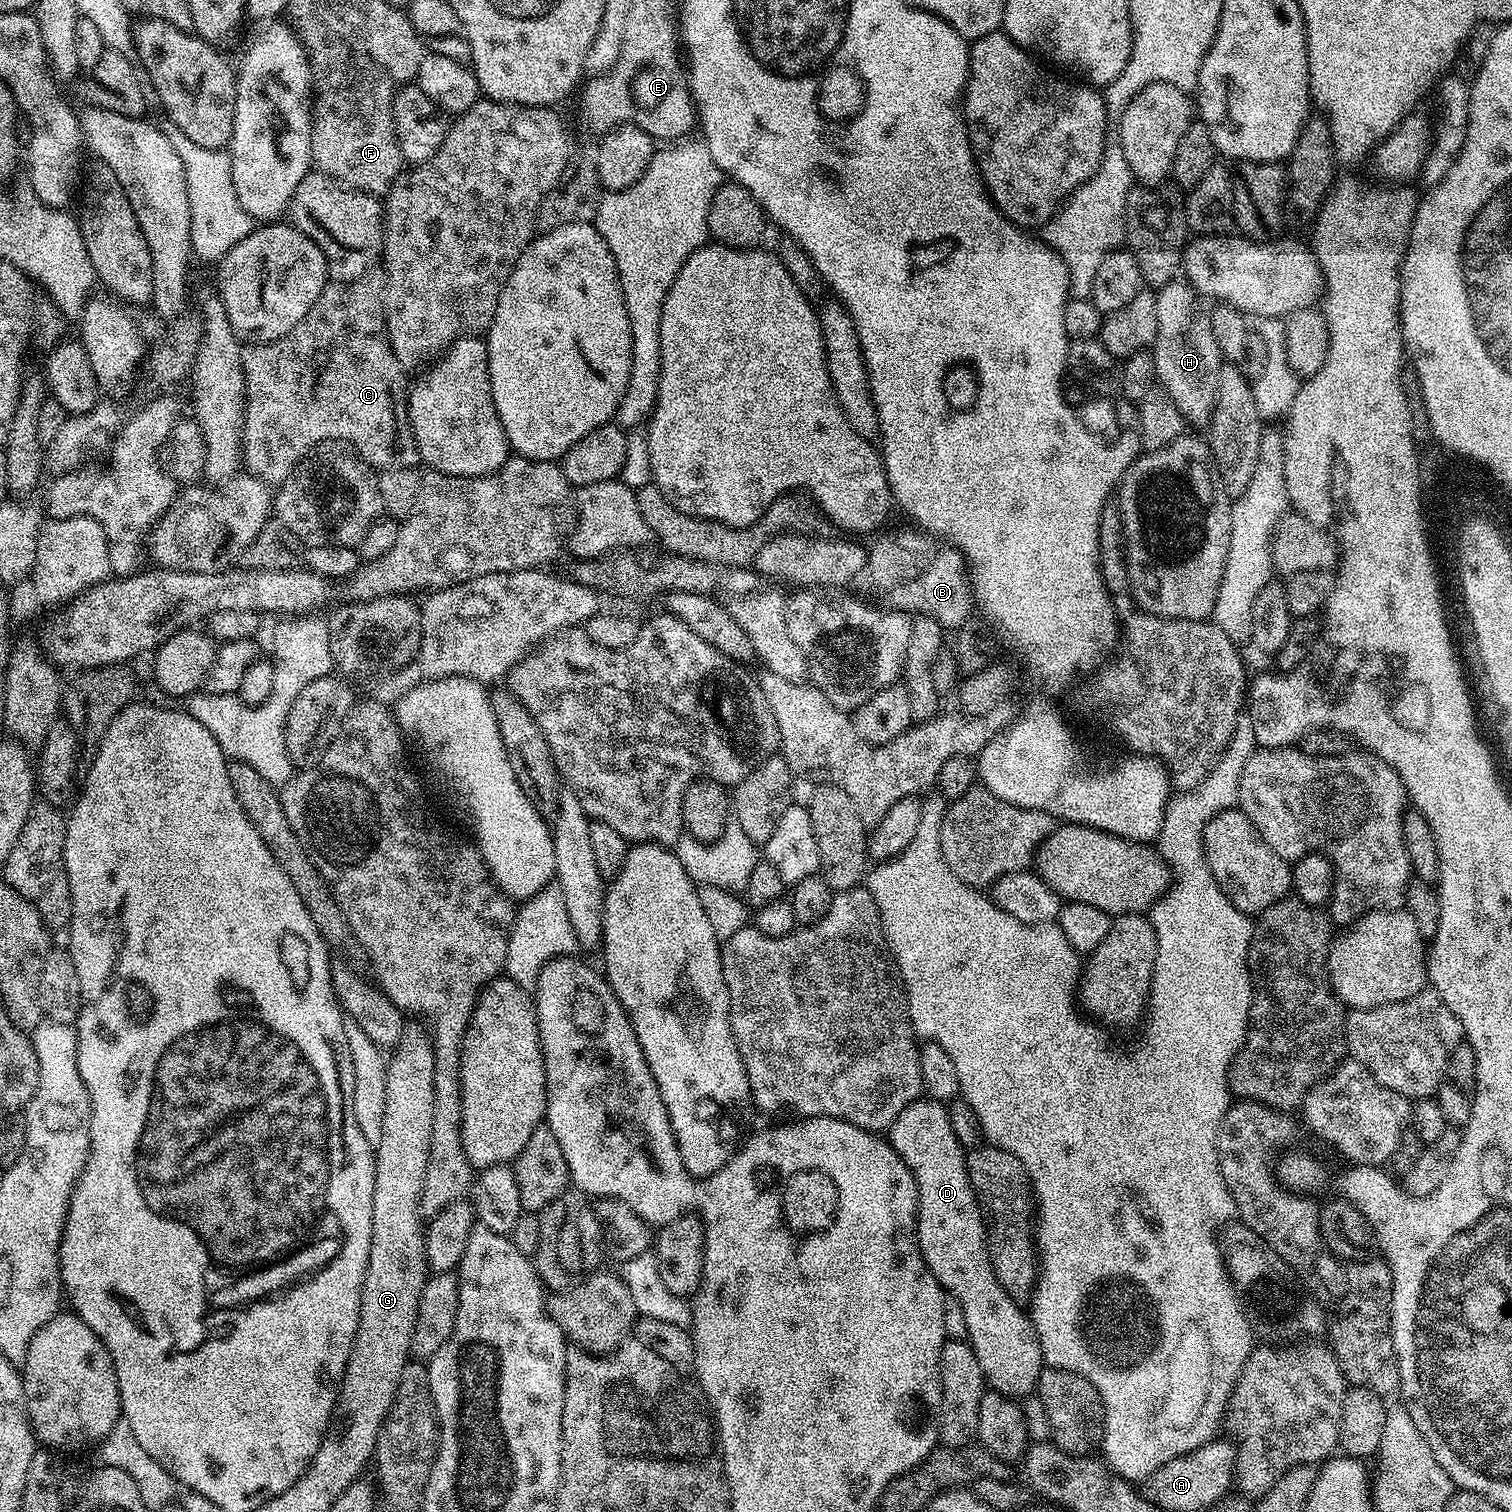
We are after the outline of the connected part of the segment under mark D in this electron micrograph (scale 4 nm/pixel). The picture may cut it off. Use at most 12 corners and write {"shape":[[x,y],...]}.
{"shape":[[947,1107],[886,1139],[918,1186],[916,1240],[962,1306],[985,1381],[1037,1391],[1031,1315],[998,1282]]}

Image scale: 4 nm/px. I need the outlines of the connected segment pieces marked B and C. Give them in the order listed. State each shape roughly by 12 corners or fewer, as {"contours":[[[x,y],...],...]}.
{"contours":[[[944,546],[887,589],[887,607],[946,630],[974,612],[968,565]],[[384,269],[242,351],[242,464],[279,486],[348,440],[421,463]]]}

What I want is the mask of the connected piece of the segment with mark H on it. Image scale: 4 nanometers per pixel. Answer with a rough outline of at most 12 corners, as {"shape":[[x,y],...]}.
{"shape":[[1187,279],[1156,292],[1163,395],[1207,425],[1222,357]]}

